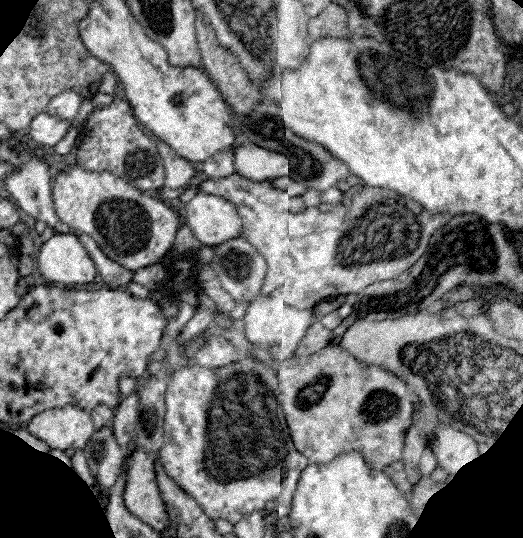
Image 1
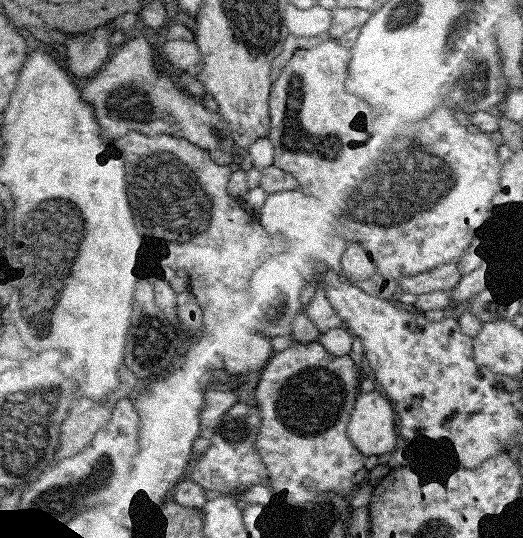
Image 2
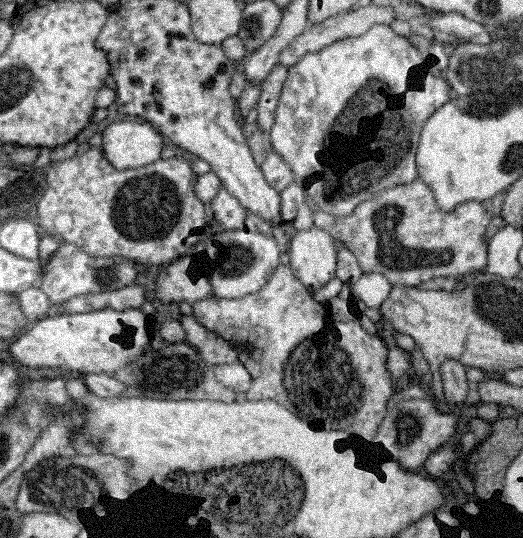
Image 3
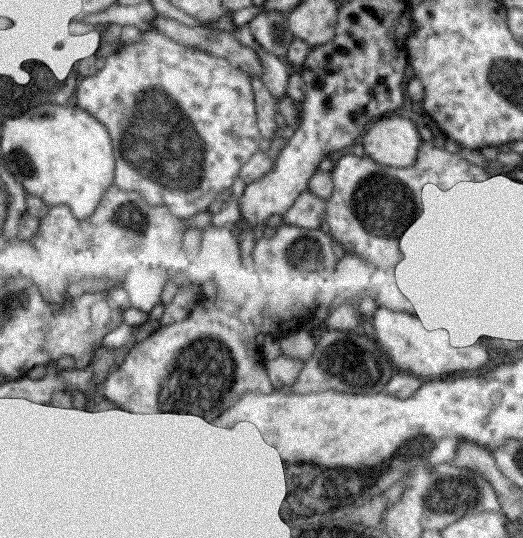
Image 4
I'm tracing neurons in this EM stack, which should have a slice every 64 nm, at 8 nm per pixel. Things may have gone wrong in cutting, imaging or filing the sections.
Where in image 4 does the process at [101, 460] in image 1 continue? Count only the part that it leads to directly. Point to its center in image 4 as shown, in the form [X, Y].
[270, 29]

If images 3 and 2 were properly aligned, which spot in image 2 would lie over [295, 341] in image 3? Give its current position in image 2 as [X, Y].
[201, 234]

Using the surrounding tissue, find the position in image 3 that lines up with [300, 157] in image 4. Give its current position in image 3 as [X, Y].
[230, 157]

